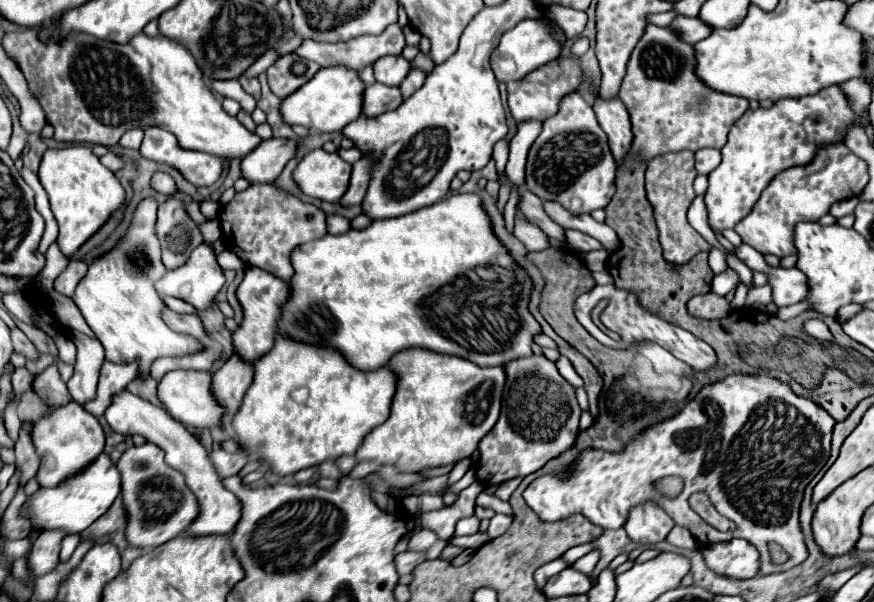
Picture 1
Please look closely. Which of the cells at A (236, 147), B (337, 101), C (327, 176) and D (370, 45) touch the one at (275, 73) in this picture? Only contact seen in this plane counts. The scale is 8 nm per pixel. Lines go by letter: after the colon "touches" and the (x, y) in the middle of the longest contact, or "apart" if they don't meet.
A: apart
B: touches (303, 84)
C: apart
D: touches (309, 59)

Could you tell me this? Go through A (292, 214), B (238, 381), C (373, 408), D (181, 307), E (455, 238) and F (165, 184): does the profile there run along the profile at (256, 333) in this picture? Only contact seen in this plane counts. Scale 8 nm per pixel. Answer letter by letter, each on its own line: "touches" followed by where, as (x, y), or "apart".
A: touches (269, 271)
B: touches (243, 358)
C: touches (269, 350)
D: apart
E: touches (284, 306)
F: apart

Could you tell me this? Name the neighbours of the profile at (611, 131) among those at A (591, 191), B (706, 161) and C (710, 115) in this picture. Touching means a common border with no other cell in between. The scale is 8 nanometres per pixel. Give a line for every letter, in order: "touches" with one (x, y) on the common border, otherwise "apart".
A: touches (605, 135)
B: apart
C: touches (630, 123)

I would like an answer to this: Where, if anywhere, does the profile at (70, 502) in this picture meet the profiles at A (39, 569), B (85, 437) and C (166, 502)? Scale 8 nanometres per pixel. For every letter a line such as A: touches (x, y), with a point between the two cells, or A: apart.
A: touches (54, 529)
B: touches (72, 475)
C: touches (120, 477)

